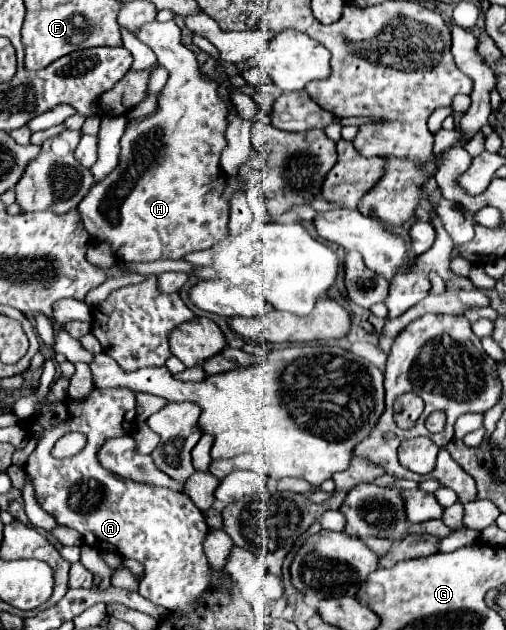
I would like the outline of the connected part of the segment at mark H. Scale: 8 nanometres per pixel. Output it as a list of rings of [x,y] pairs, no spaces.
[[[154,21],[154,23],[148,23],[146,27],[142,27],[142,31],[138,31],[138,39],[142,39],[146,45],[152,47],[152,51],[156,53],[158,57],[158,65],[162,65],[168,73],[170,73],[170,79],[168,83],[164,85],[164,89],[160,91],[160,97],[158,97],[158,107],[154,113],[146,115],[146,117],[138,117],[138,119],[132,119],[128,121],[126,125],[126,131],[120,139],[120,169],[114,169],[110,173],[110,177],[102,179],[102,183],[94,185],[90,189],[90,193],[80,201],[78,209],[80,209],[80,215],[82,215],[82,221],[84,221],[84,227],[86,231],[92,235],[94,241],[106,241],[112,245],[114,253],[118,259],[122,261],[158,261],[158,259],[182,259],[184,255],[192,253],[192,251],[198,251],[198,249],[208,249],[208,247],[214,247],[216,243],[220,243],[222,239],[228,237],[228,219],[230,219],[230,205],[228,201],[222,197],[222,191],[226,187],[226,175],[222,173],[220,169],[220,153],[222,149],[226,147],[226,127],[228,127],[228,115],[230,115],[230,109],[234,107],[234,103],[230,99],[224,99],[220,93],[218,93],[218,83],[210,77],[206,77],[202,71],[200,71],[200,65],[198,65],[198,59],[196,55],[188,49],[188,47],[182,47],[180,43],[180,29],[174,21],[166,21],[166,23],[160,23],[160,21]]]

